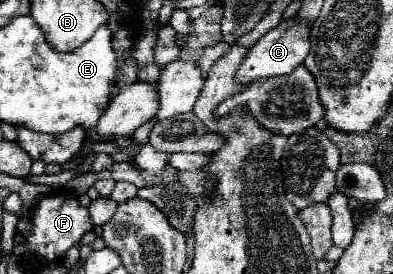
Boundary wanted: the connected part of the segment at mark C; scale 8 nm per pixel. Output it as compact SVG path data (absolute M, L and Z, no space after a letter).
M296 19L290 21L282 21L276 29L268 31L244 57L240 69L236 71L236 83L252 83L258 79L266 79L266 77L278 77L278 75L288 75L292 73L298 65L304 63L304 57L308 55L308 39L310 29L306 23L298 23Z

